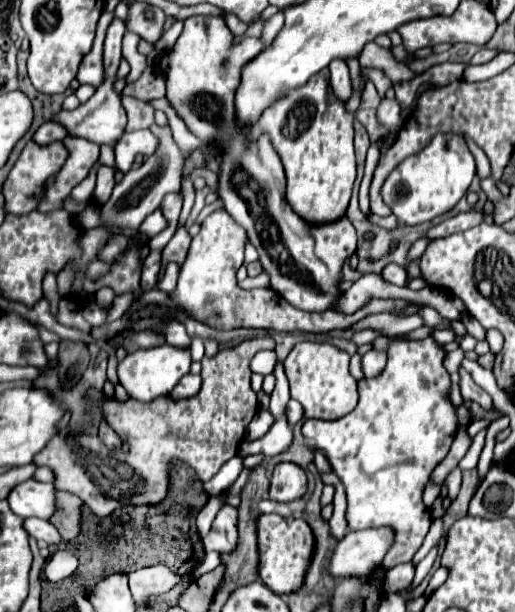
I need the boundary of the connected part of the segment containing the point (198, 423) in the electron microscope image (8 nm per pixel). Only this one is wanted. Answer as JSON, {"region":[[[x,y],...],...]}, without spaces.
{"region":[[[257,336],[233,348],[223,348],[211,358],[204,356],[201,390],[197,396],[183,400],[159,396],[153,402],[139,402],[135,398],[119,402],[117,398],[107,400],[103,392],[89,388],[87,398],[101,408],[105,422],[121,436],[121,450],[107,450],[99,436],[79,434],[63,438],[57,432],[45,446],[45,452],[33,458],[33,464],[49,466],[55,474],[55,488],[79,496],[99,518],[109,516],[123,504],[159,504],[165,498],[169,482],[167,464],[173,458],[187,462],[197,478],[207,482],[237,454],[245,428],[257,414],[257,394],[251,390],[249,362],[259,350],[273,348],[275,342],[271,336]]]}

